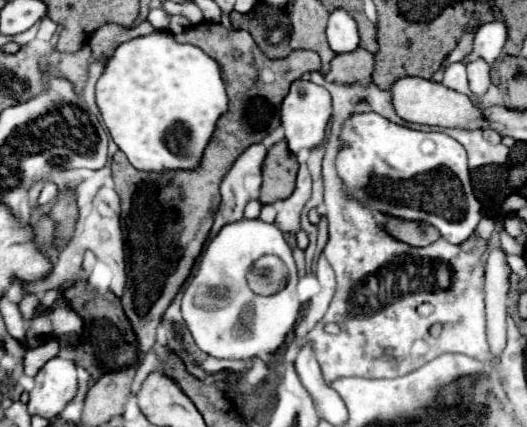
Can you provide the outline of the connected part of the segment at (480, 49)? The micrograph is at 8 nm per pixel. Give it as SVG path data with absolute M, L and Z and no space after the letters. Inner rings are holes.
M493 21L493 23L485 23L477 29L475 33L475 41L473 41L473 49L471 53L463 59L463 65L475 61L475 59L483 59L485 63L493 65L501 53L503 53L503 43L507 37L507 27L505 23Z

